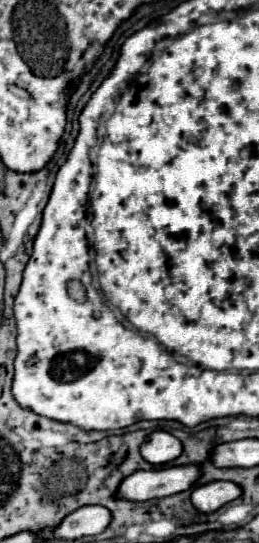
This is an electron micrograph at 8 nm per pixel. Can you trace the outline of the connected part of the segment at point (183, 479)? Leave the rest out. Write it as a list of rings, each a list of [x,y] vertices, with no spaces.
[[[197,466],[137,470],[121,480],[121,484],[115,490],[115,498],[123,498],[131,502],[163,498],[163,496],[189,490],[197,478],[199,478]]]

